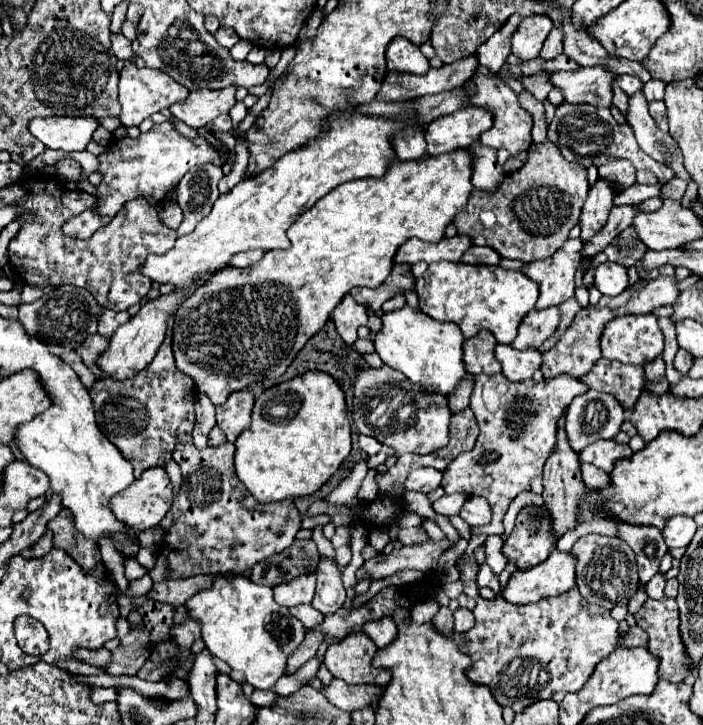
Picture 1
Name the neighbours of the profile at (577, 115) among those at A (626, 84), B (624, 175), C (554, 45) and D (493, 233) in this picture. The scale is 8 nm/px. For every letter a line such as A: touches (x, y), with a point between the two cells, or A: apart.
A: apart
B: touches (620, 157)
C: apart
D: touches (563, 157)

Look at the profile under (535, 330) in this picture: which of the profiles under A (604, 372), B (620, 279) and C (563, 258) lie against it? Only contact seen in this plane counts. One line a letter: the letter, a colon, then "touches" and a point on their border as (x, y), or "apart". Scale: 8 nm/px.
A: apart
B: apart
C: touches (545, 308)

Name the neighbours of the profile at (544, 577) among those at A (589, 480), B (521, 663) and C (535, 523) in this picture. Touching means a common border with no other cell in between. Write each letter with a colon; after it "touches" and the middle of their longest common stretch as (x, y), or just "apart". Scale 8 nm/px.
A: apart
B: touches (538, 600)
C: touches (536, 564)

